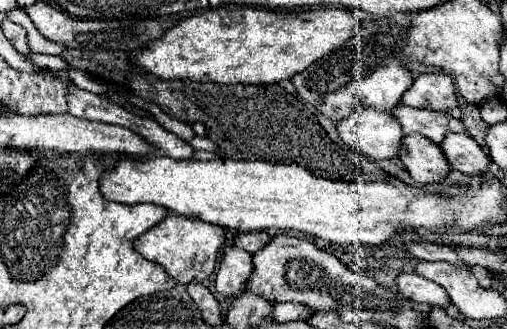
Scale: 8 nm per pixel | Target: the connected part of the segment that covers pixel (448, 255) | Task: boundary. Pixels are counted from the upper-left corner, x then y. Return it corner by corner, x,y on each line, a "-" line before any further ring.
405,243
403,245
407,253
411,253
417,259
423,261
449,261
455,265
461,265
457,259
457,253
447,245
433,245
433,243

